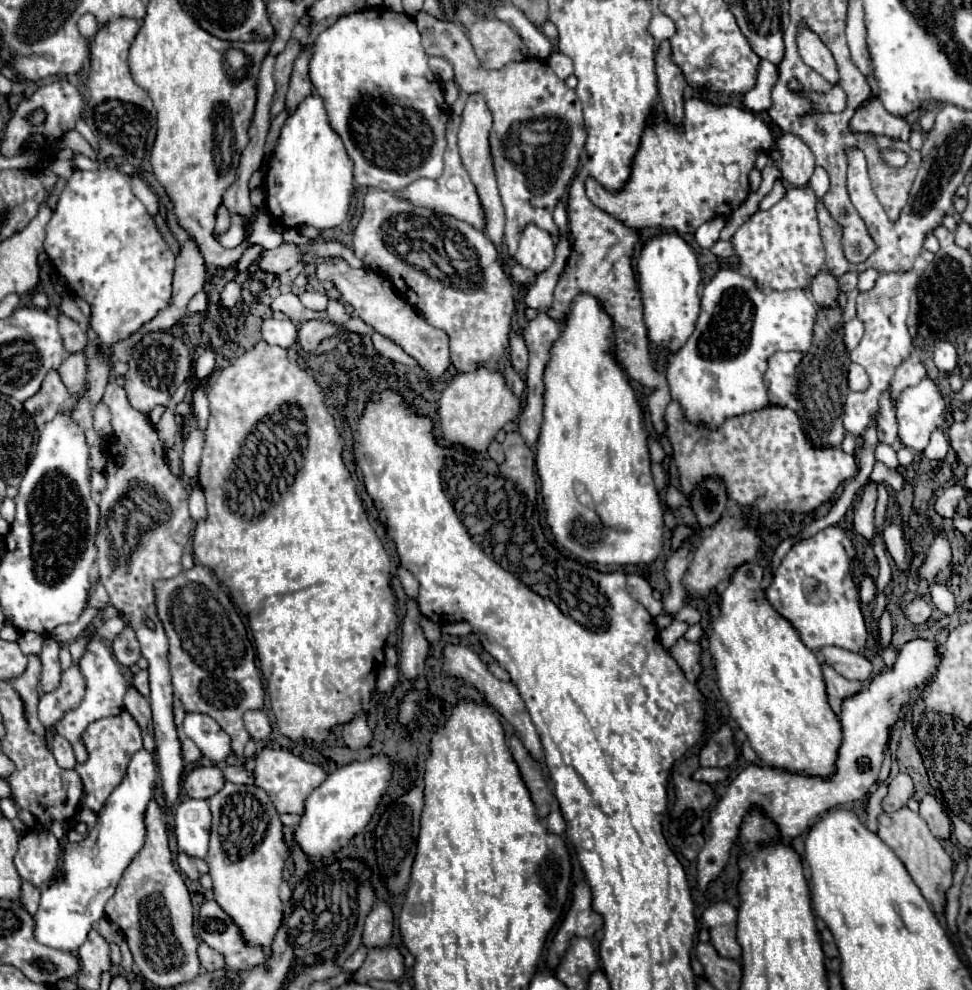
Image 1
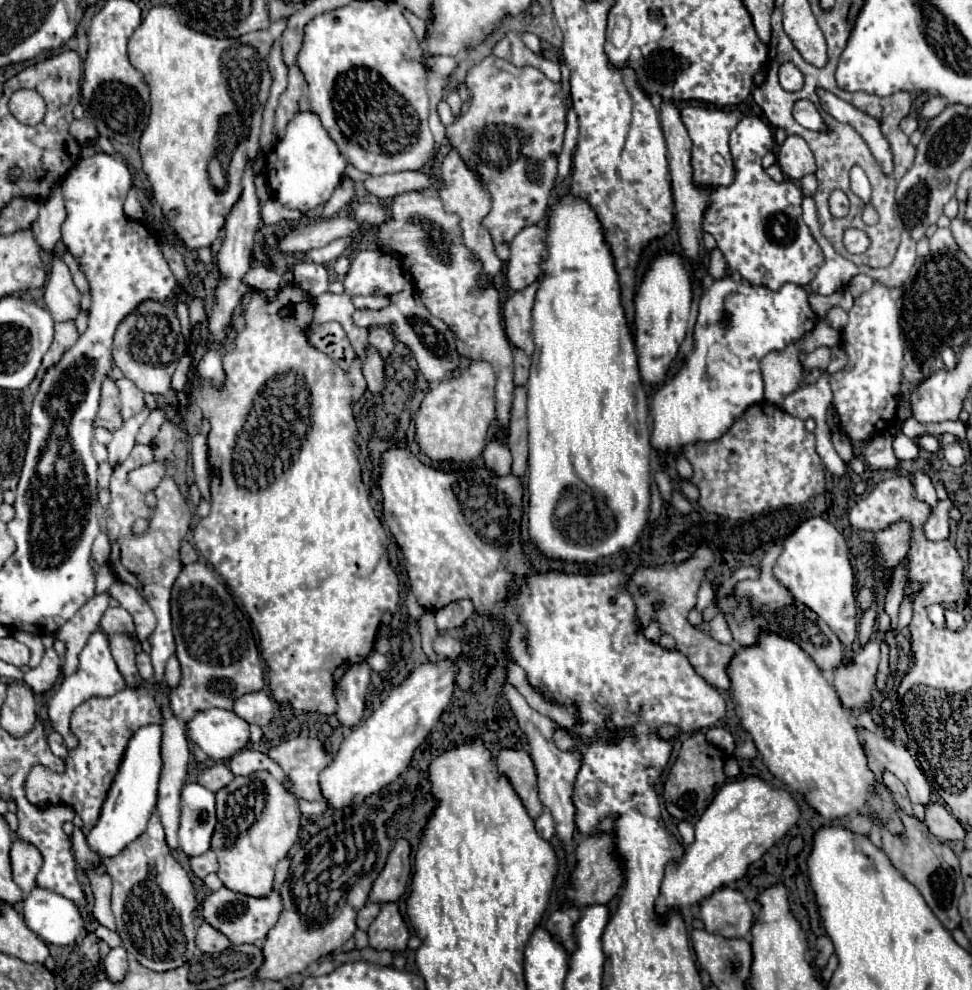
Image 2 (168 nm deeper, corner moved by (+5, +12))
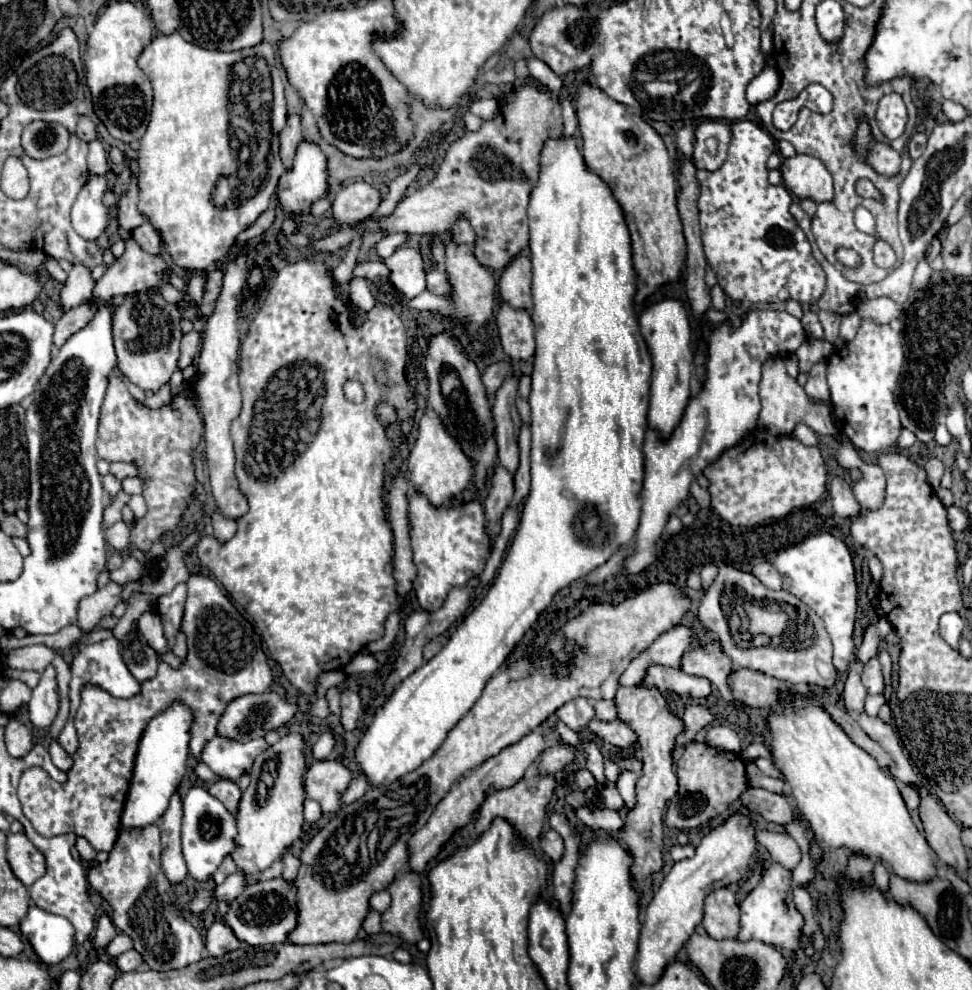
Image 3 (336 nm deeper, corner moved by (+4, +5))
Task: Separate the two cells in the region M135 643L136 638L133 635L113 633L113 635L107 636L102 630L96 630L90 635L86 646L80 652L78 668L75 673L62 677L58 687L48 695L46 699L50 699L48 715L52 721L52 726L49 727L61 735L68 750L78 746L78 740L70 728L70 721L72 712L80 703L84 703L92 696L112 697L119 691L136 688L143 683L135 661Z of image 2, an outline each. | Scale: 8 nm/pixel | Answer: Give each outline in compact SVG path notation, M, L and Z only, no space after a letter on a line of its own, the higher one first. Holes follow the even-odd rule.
M96 630L90 635L86 646L80 652L78 668L75 673L62 677L58 687L46 699L50 699L48 701L48 715L50 715L50 721L52 721L52 726L49 726L50 729L61 735L68 750L74 749L78 746L78 740L76 740L76 736L72 734L70 728L74 709L92 696L112 697L112 695L116 695L124 689L127 689L127 684L125 684L125 679L116 666L116 661L109 647L108 636L102 630Z
M113 633L113 635L108 636L108 640L116 666L122 673L127 688L136 688L141 685L143 680L140 677L135 661L135 636L126 633Z

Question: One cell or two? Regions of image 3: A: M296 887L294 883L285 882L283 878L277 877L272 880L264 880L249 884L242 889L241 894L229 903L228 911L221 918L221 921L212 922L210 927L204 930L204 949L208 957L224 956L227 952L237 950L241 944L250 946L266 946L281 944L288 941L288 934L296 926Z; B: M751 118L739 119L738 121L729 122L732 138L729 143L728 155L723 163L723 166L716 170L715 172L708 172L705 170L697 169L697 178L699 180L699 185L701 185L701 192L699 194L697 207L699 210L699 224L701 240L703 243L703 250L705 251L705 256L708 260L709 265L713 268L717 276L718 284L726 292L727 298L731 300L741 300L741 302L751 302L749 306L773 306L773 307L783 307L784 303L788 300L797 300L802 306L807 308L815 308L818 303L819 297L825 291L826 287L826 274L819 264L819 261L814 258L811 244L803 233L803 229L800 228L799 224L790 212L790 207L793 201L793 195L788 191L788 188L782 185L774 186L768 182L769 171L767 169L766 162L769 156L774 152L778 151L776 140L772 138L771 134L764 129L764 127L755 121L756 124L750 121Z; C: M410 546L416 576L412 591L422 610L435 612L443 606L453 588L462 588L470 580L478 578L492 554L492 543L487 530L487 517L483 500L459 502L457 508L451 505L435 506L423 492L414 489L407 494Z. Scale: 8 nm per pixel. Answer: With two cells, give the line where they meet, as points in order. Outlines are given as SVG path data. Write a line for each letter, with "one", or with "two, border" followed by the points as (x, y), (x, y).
A: two, border (221, 919), (232, 931), (241, 943)
B: one
C: one

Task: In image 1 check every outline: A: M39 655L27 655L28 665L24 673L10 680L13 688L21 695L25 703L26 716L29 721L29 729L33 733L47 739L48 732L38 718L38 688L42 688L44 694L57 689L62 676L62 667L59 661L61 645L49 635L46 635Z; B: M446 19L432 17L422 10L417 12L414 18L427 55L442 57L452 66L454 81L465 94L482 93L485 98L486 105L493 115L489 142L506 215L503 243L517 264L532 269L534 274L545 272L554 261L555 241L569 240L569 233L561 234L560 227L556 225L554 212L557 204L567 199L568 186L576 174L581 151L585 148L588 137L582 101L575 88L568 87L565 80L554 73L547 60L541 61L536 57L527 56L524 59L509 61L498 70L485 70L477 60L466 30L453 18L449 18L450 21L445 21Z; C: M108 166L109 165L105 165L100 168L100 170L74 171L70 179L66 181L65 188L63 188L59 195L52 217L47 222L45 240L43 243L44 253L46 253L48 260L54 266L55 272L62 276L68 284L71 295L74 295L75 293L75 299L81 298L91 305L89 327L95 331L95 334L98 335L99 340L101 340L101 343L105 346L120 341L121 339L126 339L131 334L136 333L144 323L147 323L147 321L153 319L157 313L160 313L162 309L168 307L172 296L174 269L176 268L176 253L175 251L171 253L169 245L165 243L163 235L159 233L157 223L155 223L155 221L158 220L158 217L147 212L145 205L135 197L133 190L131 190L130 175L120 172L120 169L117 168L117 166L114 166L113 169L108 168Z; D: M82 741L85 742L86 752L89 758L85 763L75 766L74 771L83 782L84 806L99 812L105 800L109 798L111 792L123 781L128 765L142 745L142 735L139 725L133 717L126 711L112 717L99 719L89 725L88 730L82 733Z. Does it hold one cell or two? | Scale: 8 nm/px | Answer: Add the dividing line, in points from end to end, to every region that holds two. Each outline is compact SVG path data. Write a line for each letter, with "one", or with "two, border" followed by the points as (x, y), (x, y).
A: two, border (41, 654), (41, 670), (39, 686)
B: two, border (555, 240), (548, 232), (536, 224), (528, 223), (520, 234), (513, 256)
C: one
D: one

